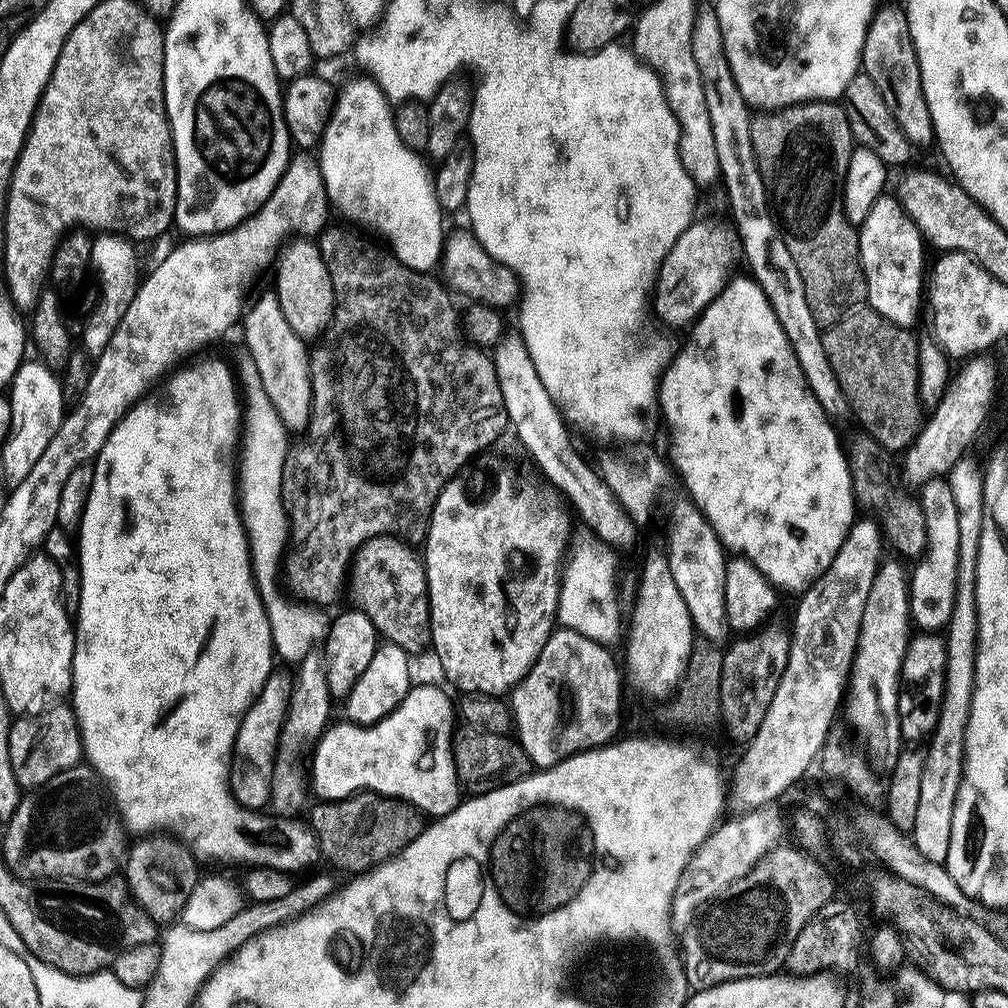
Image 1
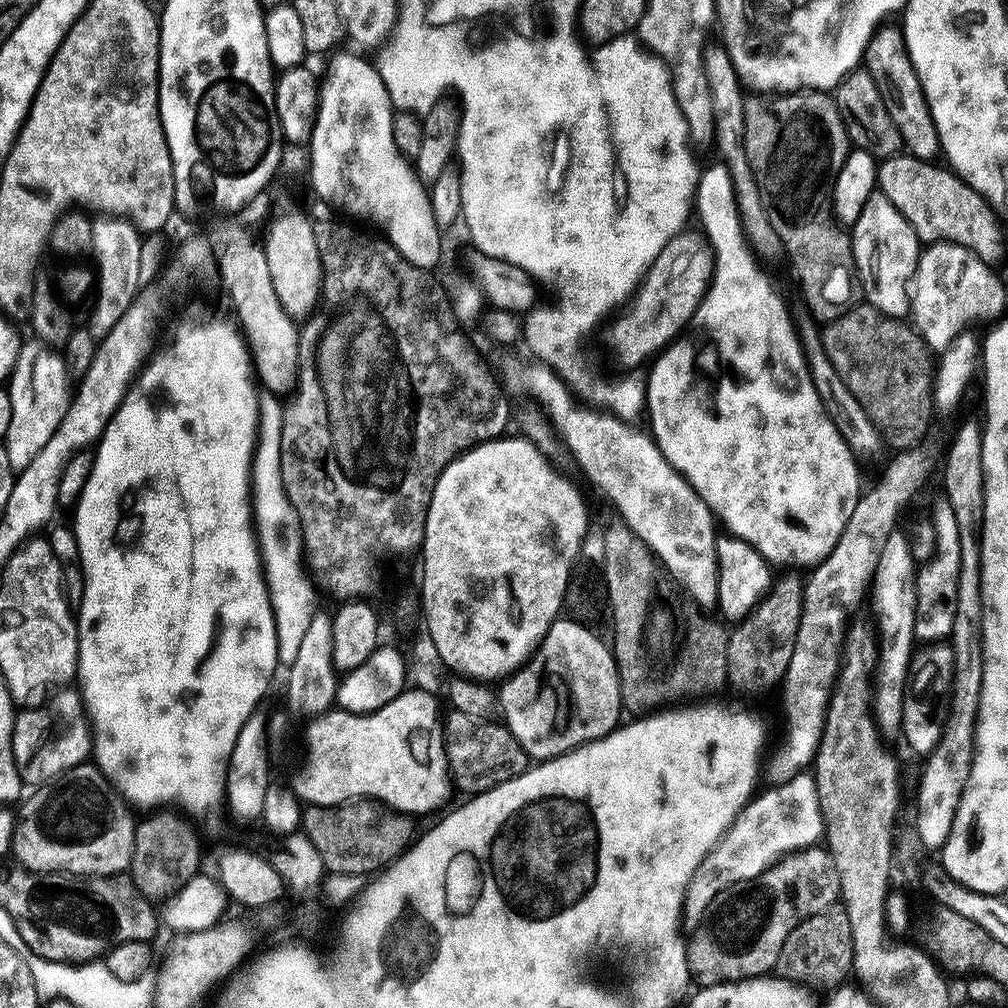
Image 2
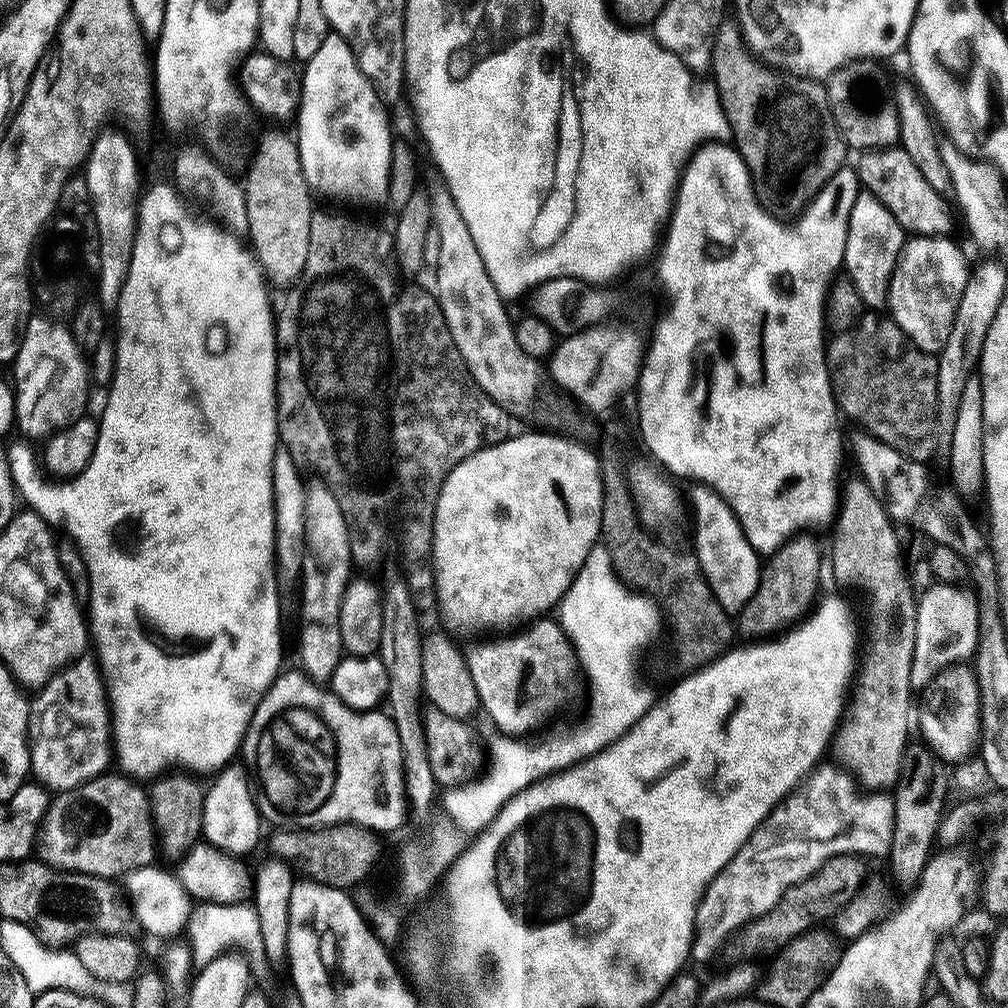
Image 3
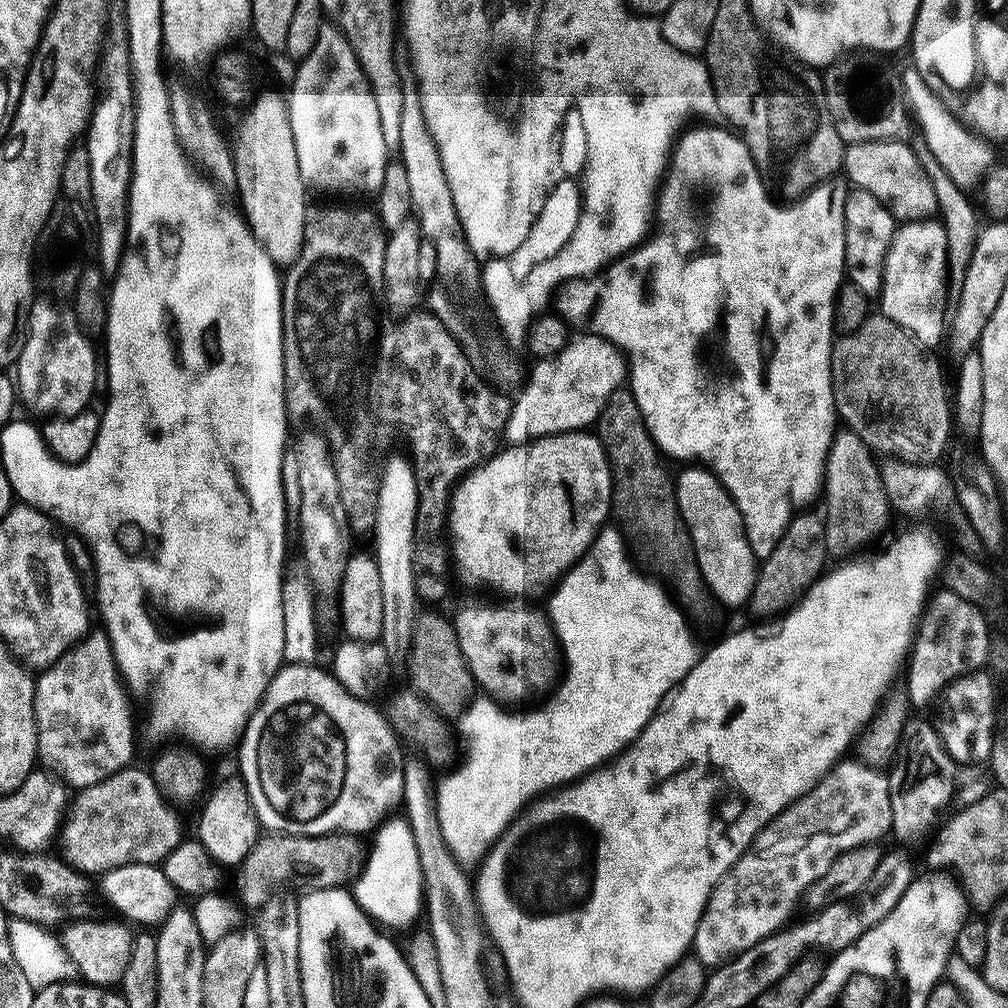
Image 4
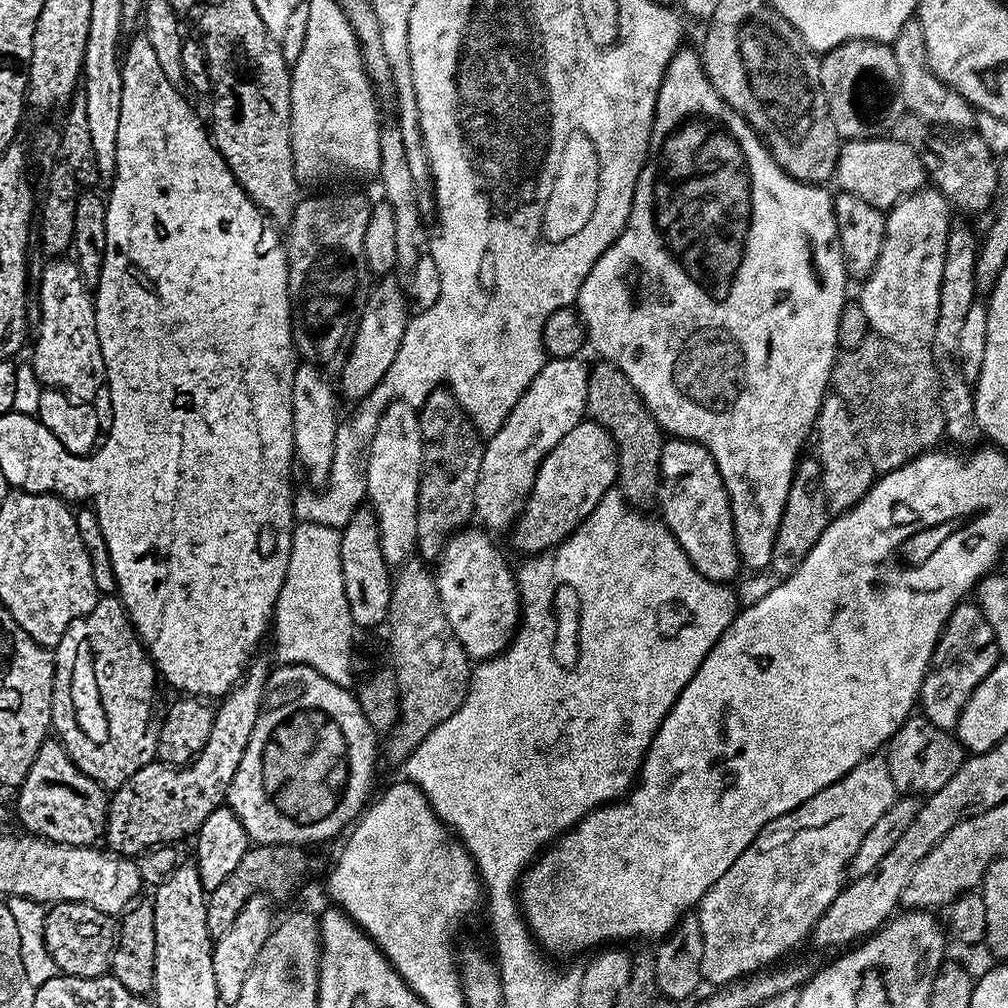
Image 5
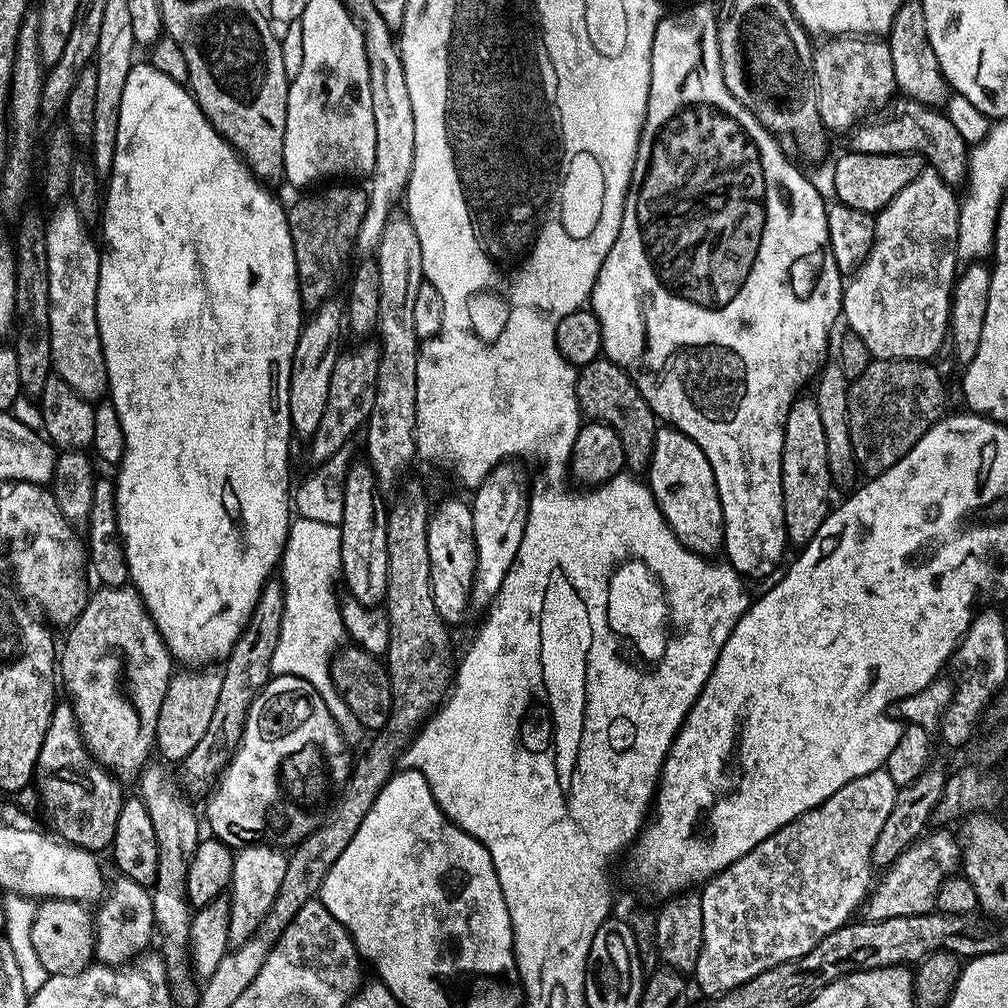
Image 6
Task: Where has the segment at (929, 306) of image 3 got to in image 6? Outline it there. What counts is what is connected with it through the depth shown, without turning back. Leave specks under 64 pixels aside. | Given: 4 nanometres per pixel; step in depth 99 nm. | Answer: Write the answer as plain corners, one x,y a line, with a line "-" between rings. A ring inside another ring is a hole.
925,167
924,171
918,174
918,178
914,178
914,182
910,182
910,186
906,186
906,190
902,190
897,196
895,196
892,201
887,204
884,208
880,209
879,212
875,213
876,218
876,229
874,230
874,244
870,250
870,254
862,262
862,266
856,271
853,272
850,279
844,285
844,299
842,301
842,320
843,323
848,323
850,327
851,335
862,338
862,342
866,342
866,350
871,354
875,359
878,360
918,360
921,362
928,362
933,359
932,355
939,350
940,347
945,347
946,337
948,336
948,311
952,305
952,286
956,282
958,275
958,261
956,259
956,243
958,242
958,214
960,213
960,200
958,196
955,196
953,185
947,184
943,178
933,170
933,168

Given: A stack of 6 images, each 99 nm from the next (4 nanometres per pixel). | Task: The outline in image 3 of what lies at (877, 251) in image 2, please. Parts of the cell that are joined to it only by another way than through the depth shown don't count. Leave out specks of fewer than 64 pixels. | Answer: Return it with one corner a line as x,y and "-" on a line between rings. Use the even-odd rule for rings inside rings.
861,190
850,210
843,267
869,309
880,310
888,304
888,288
892,285
892,276
896,273
905,243
905,230
894,214
878,202
875,194

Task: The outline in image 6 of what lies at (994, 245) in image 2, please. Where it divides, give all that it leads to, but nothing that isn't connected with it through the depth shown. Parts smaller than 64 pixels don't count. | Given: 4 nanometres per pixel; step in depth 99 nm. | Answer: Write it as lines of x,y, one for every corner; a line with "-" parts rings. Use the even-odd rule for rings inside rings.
851,150
836,160
832,168
832,188
836,191
835,199
846,206
854,206
854,210
871,212
880,211
895,198
918,174
924,171
924,159
914,152
898,154
862,154

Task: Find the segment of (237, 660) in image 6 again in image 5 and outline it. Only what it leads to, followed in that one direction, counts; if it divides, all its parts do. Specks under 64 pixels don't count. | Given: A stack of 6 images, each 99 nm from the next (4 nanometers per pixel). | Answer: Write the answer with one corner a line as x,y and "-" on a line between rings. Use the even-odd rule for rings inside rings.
253,659
244,669
240,683
215,705
212,718
212,729
206,738
206,746
196,755
190,766
175,767
159,762
142,766
133,774
126,784
111,793
106,804
106,819
102,825
102,836
108,839
113,853
124,858
136,858
141,854
161,846
171,845
172,840
180,840
183,836
191,837
199,832
202,822
225,803
230,786
234,782
234,774
238,774
238,766
242,762
242,754
246,754
246,746
250,742
250,734
254,730
254,722
258,722
260,706
264,702
264,692
268,689
270,667
264,660

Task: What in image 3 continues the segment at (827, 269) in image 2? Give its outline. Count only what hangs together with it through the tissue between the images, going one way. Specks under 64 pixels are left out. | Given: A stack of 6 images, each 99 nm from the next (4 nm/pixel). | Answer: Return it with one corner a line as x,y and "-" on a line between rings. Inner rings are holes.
724,22
717,27
712,43
710,76
716,79
714,87
720,96
720,109
732,127
730,140
748,168
756,201
771,216
785,222
791,221
791,216
792,219
799,217
823,190
826,182
830,182
835,172
846,164
846,145
830,114
827,87
819,79
785,74
761,62
748,51
744,36
732,22

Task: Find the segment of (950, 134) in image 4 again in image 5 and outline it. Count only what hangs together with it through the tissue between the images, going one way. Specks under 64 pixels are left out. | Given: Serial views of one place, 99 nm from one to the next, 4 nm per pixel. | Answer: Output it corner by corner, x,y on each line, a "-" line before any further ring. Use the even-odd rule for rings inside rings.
913,18
903,24
902,30
896,35
896,39
892,42
895,50
895,62
899,66
900,80
900,96
903,98
905,109
918,118
923,123
930,126
940,126
936,124
952,124
960,128
971,129
975,123
975,113
972,106
968,103
964,96
958,94
948,84
942,83
931,69
928,67
928,51
925,48
924,28
921,26
919,19

